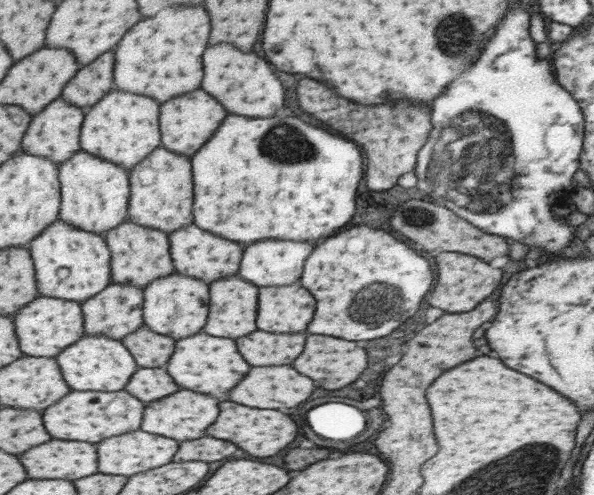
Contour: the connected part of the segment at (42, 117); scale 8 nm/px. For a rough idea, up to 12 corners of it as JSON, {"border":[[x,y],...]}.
{"border":[[61,98],[32,117],[23,151],[58,166],[81,151],[83,108]]}

